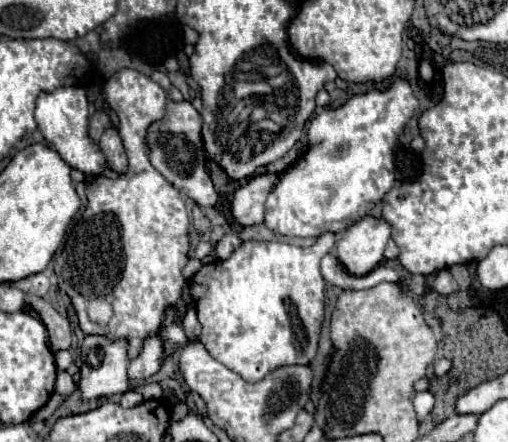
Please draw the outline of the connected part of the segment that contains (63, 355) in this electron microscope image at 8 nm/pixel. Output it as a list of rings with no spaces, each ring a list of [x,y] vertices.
[[[62,350],[54,353],[57,369],[59,371],[66,371],[73,363],[73,358],[69,350]]]

